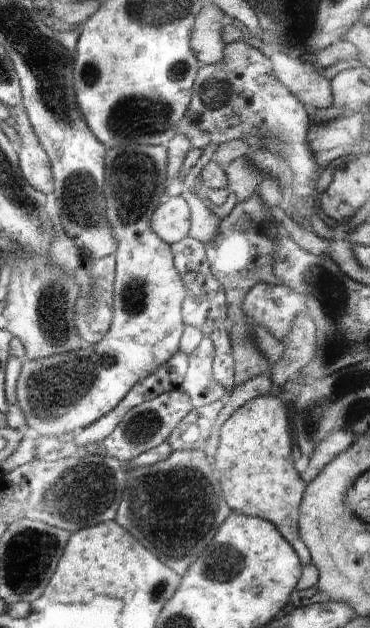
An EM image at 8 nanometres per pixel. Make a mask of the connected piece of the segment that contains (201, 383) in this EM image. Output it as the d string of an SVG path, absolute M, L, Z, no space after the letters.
M204 337L199 347L191 352L189 368L181 390L189 394L194 408L199 408L219 399L226 399L225 390L212 377L214 346L210 338Z

